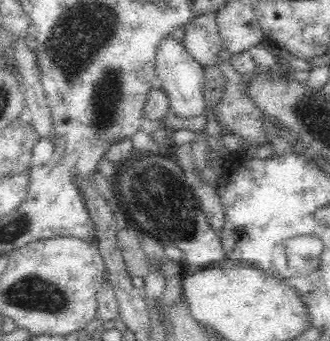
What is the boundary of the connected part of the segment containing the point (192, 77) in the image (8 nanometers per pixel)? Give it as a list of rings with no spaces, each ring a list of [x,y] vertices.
[[[173,33],[166,35],[158,44],[155,55],[155,74],[157,75],[156,82],[168,95],[169,110],[174,115],[188,119],[204,114],[204,68],[186,51],[183,42],[174,39]]]

